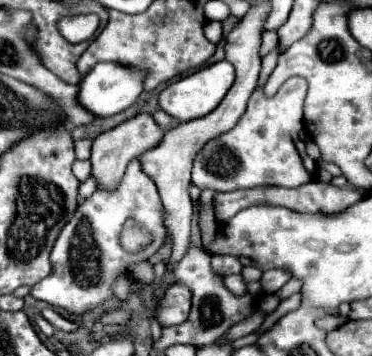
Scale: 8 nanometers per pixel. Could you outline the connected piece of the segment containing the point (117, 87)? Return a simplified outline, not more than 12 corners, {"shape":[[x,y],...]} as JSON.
{"shape":[[97,63],[79,101],[97,117],[131,107],[145,71]]}

